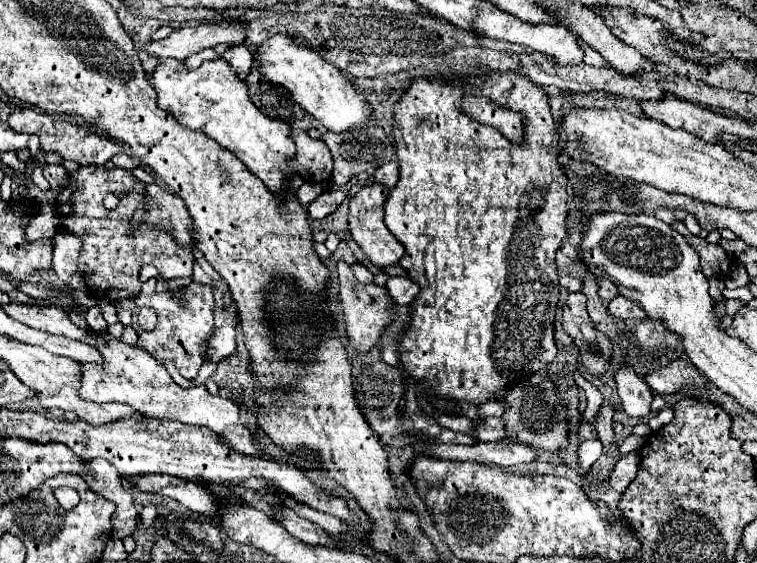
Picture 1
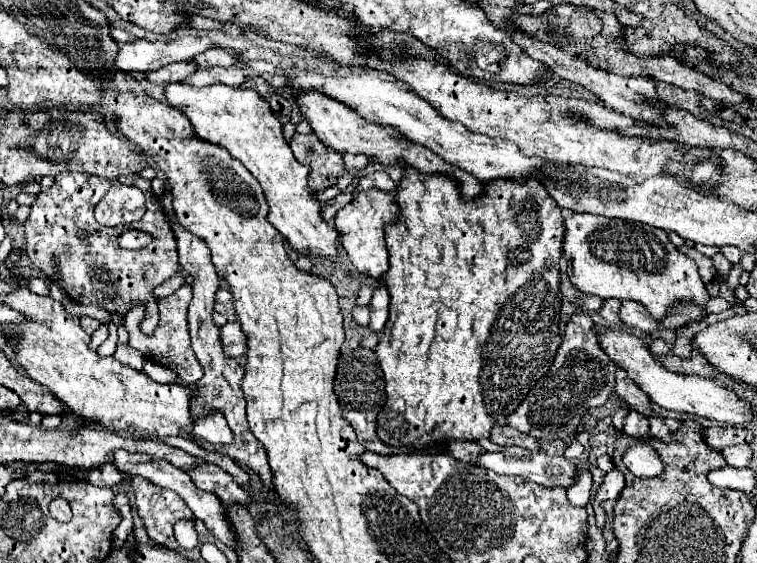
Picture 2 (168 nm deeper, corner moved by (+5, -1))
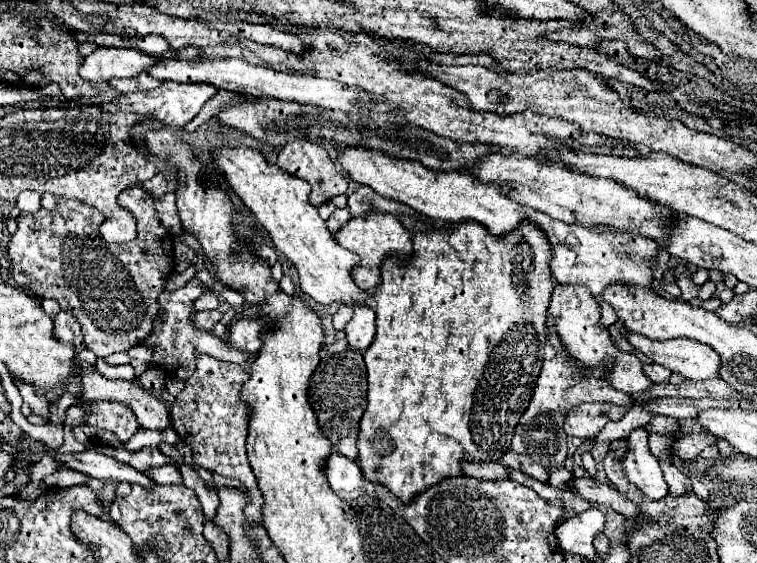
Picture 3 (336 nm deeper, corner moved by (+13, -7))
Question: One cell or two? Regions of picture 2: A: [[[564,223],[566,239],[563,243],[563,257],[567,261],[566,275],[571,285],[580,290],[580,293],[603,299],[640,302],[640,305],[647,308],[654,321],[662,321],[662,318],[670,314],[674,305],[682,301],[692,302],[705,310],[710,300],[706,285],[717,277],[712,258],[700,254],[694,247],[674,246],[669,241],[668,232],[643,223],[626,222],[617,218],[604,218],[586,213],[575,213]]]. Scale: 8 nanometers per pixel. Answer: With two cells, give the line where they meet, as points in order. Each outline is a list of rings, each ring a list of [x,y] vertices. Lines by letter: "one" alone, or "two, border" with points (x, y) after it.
A: two, border (677, 248), (694, 262), (698, 276), (705, 285)

